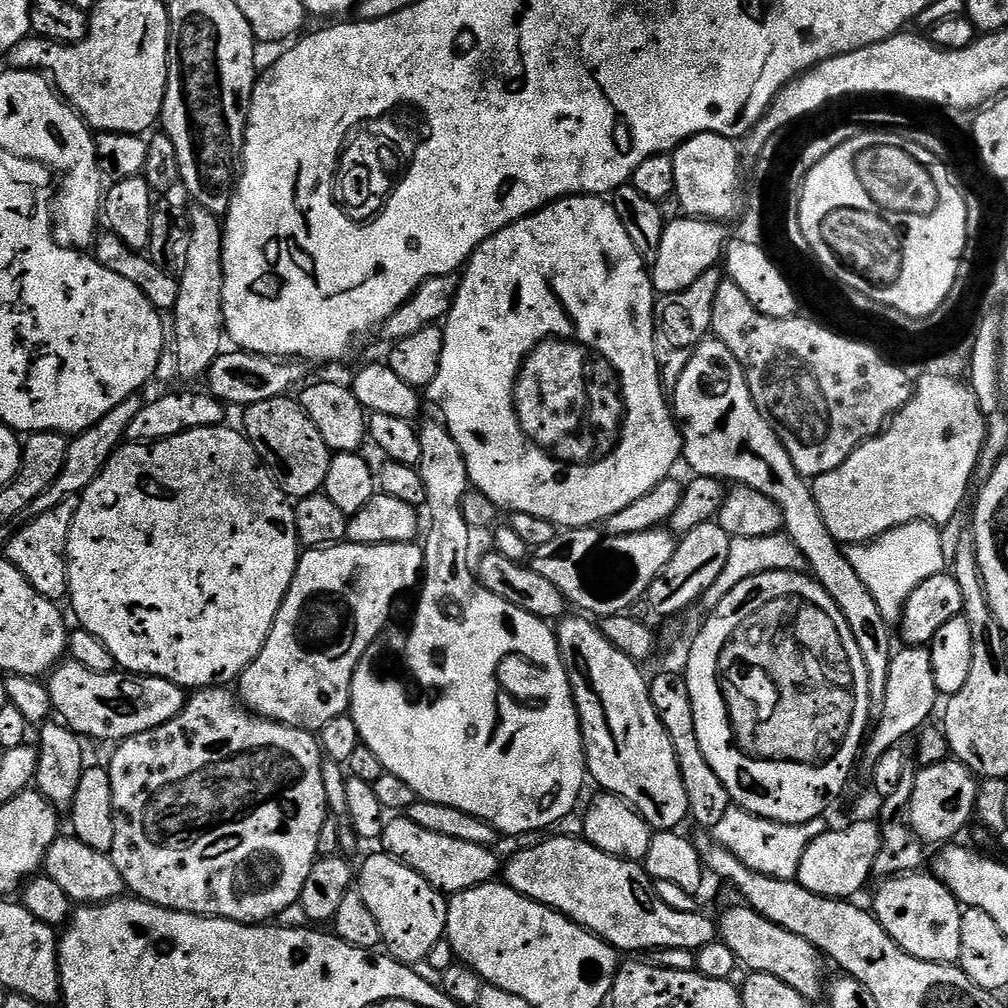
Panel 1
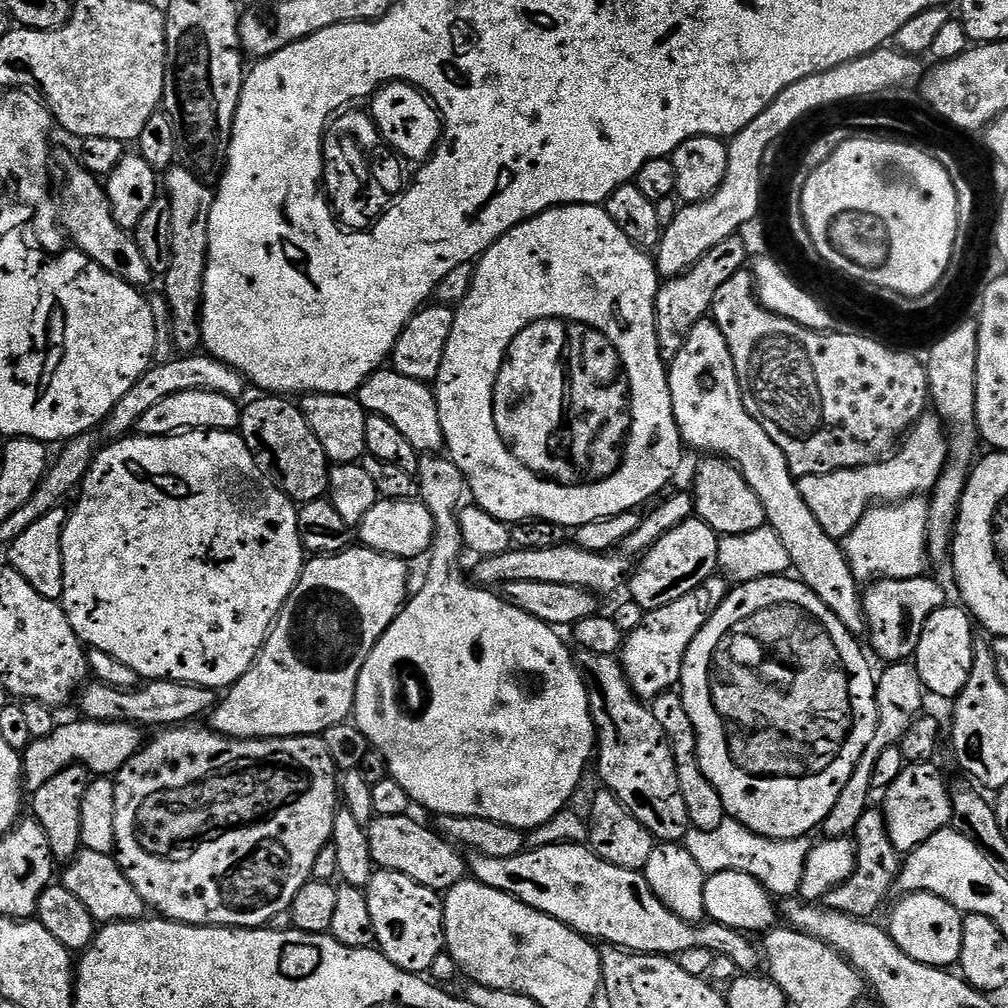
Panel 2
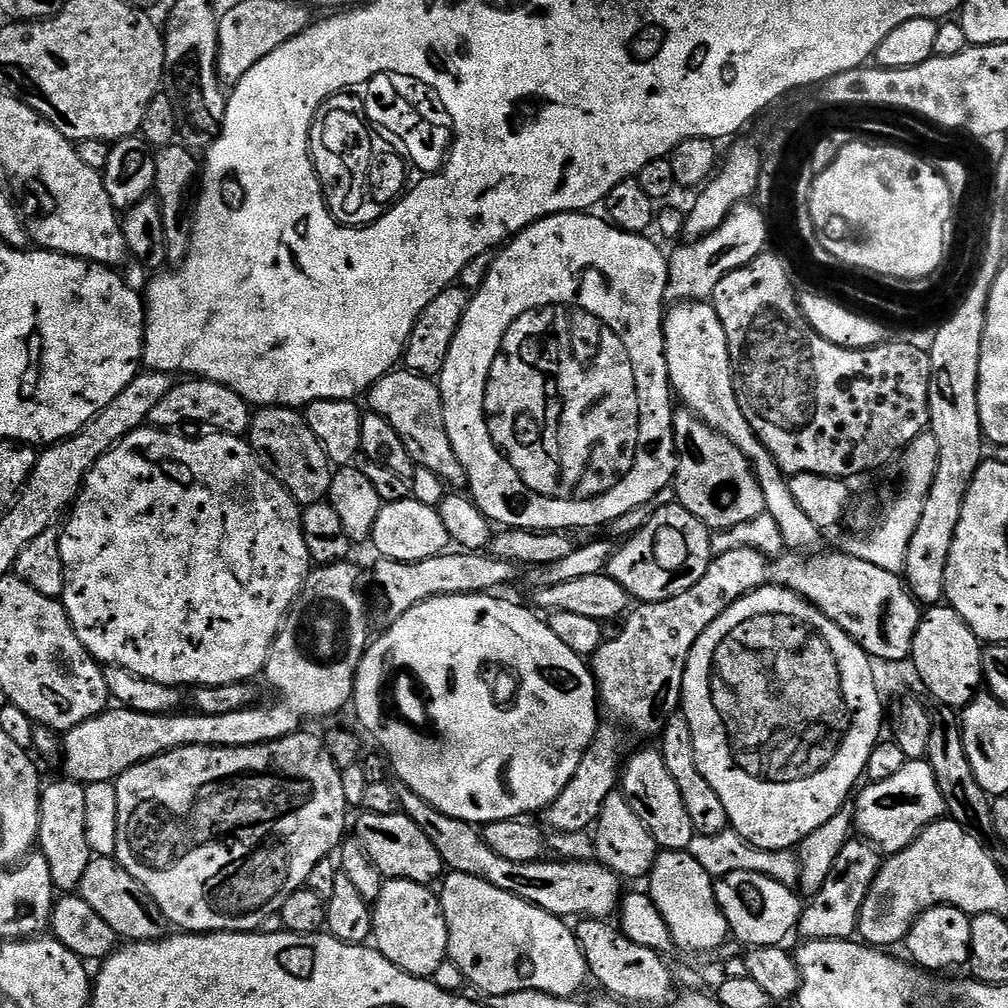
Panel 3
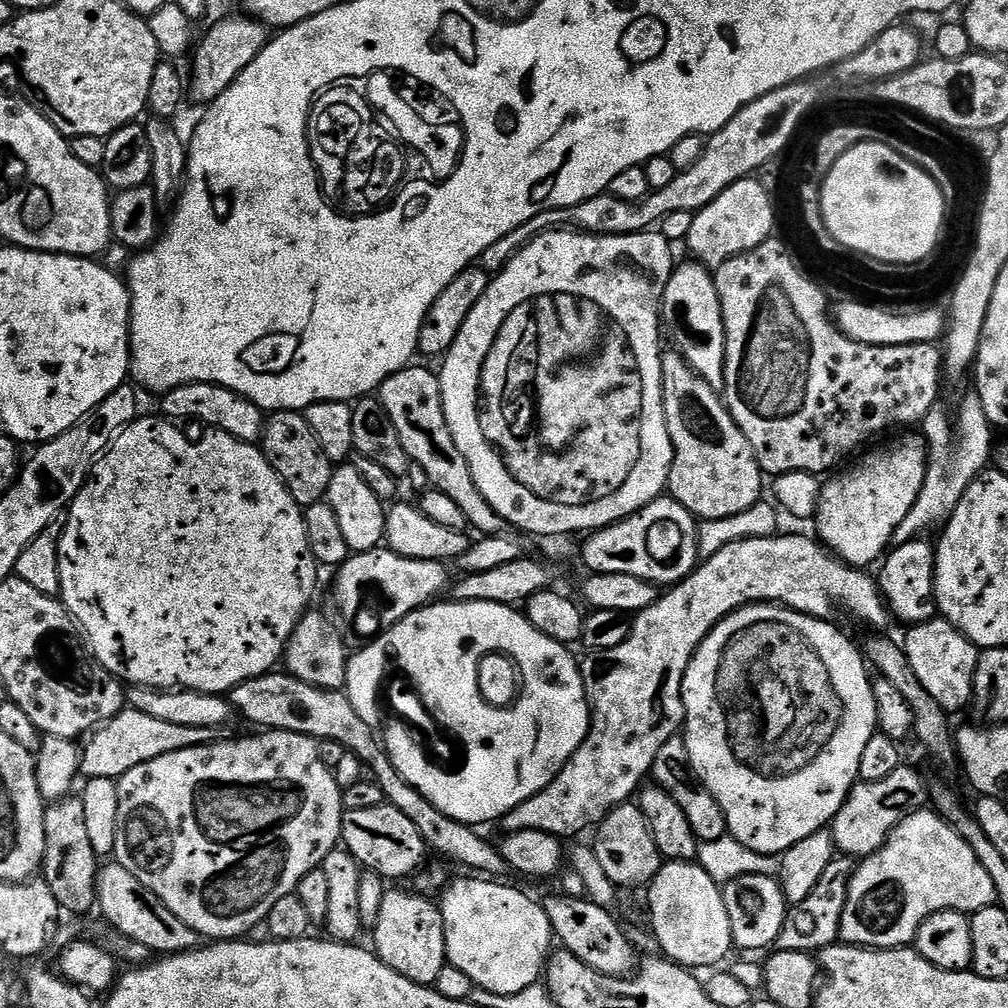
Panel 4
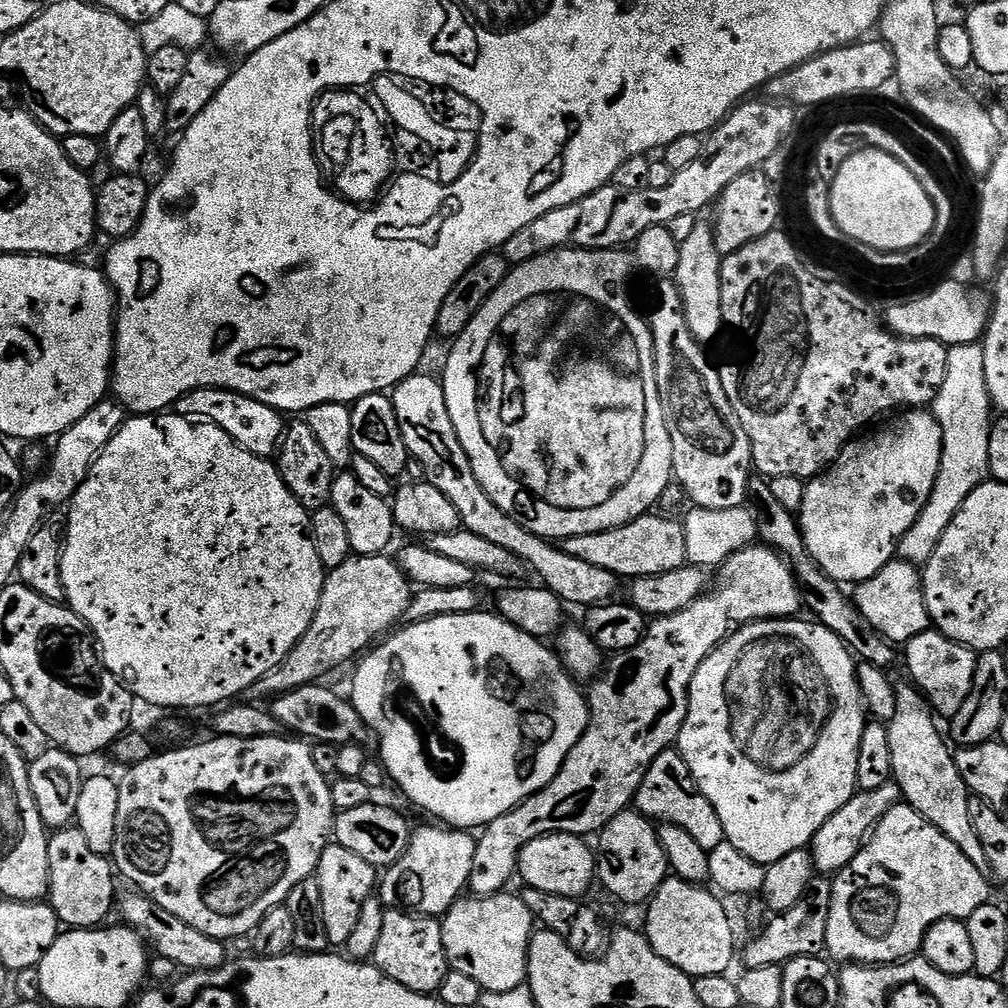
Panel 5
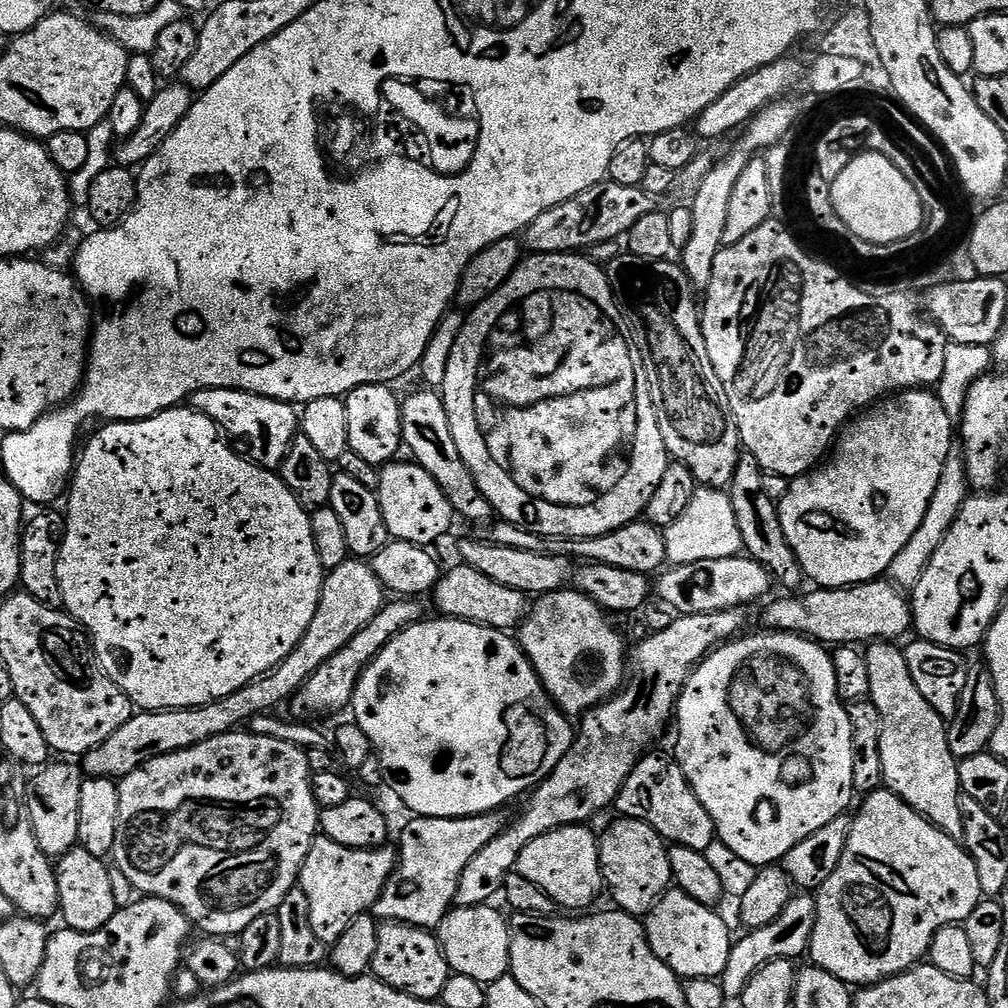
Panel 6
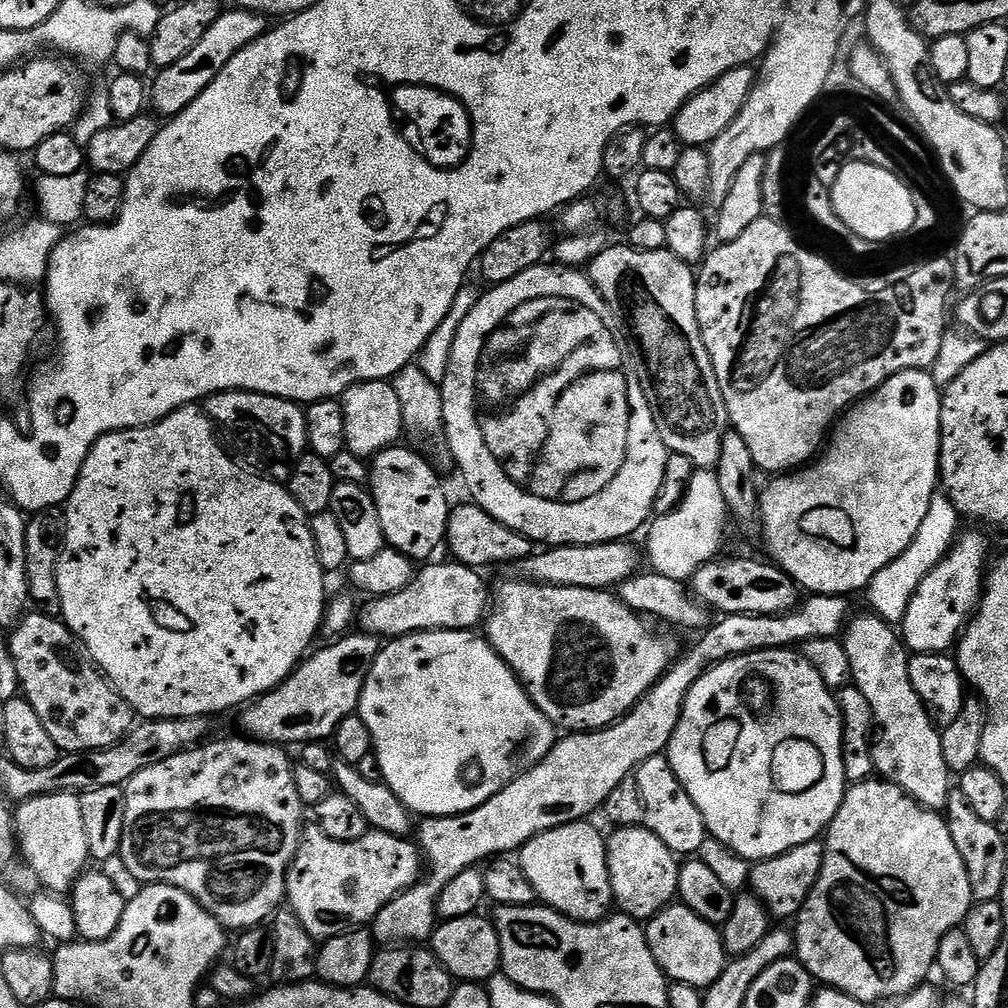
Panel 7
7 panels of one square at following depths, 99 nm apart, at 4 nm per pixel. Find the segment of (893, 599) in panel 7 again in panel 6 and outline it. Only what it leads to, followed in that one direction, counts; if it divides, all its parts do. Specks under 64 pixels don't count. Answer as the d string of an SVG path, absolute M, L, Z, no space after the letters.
M960 454L949 456L946 466L942 466L942 478L938 478L938 490L934 490L934 498L930 498L930 506L926 510L926 518L922 518L922 526L914 530L914 538L898 550L898 555L894 557L894 562L890 562L886 576L891 583L901 590L911 590L918 586L918 578L926 574L926 566L930 566L930 558L934 558L934 550L942 546L942 538L954 526L954 518L958 518L960 511L964 509L970 495L970 485L964 457Z

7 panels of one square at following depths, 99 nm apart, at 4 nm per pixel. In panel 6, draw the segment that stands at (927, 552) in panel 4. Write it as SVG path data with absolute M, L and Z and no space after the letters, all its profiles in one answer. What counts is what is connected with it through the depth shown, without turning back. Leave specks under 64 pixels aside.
M884 578L868 580L864 584L852 584L849 588L820 588L812 590L803 600L800 594L788 594L785 600L776 600L764 612L763 627L777 632L792 632L795 636L807 636L825 646L856 646L863 642L896 642L913 627L912 606L909 597L895 584Z

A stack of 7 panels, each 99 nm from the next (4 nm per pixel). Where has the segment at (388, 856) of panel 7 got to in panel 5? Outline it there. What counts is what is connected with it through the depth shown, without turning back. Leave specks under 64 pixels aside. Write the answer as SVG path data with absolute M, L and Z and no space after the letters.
M332 842L325 848L318 862L314 879L318 882L318 890L322 890L322 906L320 917L324 920L329 945L347 945L350 933L358 923L358 914L362 914L362 906L373 899L378 888L378 872L370 862L358 858L358 854L350 854L341 844Z

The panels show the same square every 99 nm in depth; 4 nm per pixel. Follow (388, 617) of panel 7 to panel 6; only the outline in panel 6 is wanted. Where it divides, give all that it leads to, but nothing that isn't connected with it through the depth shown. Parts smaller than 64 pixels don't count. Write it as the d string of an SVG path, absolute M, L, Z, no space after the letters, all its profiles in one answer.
M457 563L457 568L452 568L441 575L436 583L434 597L436 608L441 617L454 620L469 620L471 624L481 624L487 628L496 628L499 632L519 629L524 623L524 617L530 611L530 600L527 595L518 590L510 590L499 582L486 578L486 574L478 574L469 564Z

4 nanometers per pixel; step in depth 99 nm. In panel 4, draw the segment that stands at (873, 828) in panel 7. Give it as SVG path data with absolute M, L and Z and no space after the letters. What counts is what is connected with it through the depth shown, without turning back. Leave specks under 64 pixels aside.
M921 810L902 818L886 838L884 845L873 856L863 857L857 863L848 883L846 910L842 910L840 940L861 948L903 948L916 939L926 918L939 912L971 914L996 904L996 891L990 874L978 862L974 850L935 810Z

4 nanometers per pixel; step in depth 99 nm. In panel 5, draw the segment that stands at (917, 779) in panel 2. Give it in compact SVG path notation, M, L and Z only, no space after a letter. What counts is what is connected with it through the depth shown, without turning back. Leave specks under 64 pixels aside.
M894 782L886 786L878 786L873 792L857 791L856 795L842 806L821 826L816 837L812 839L810 851L815 871L820 874L835 874L846 868L849 862L858 854L865 840L872 835L878 821L890 811L894 805L901 803L900 787Z

